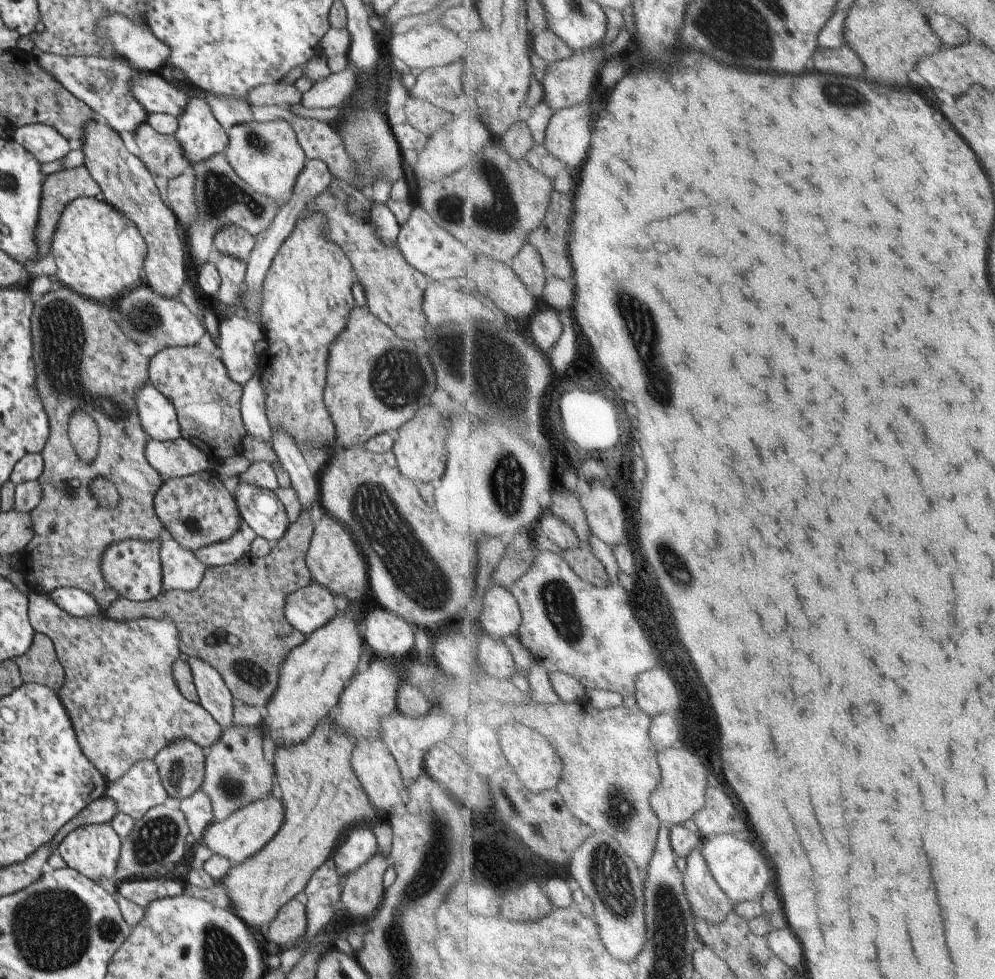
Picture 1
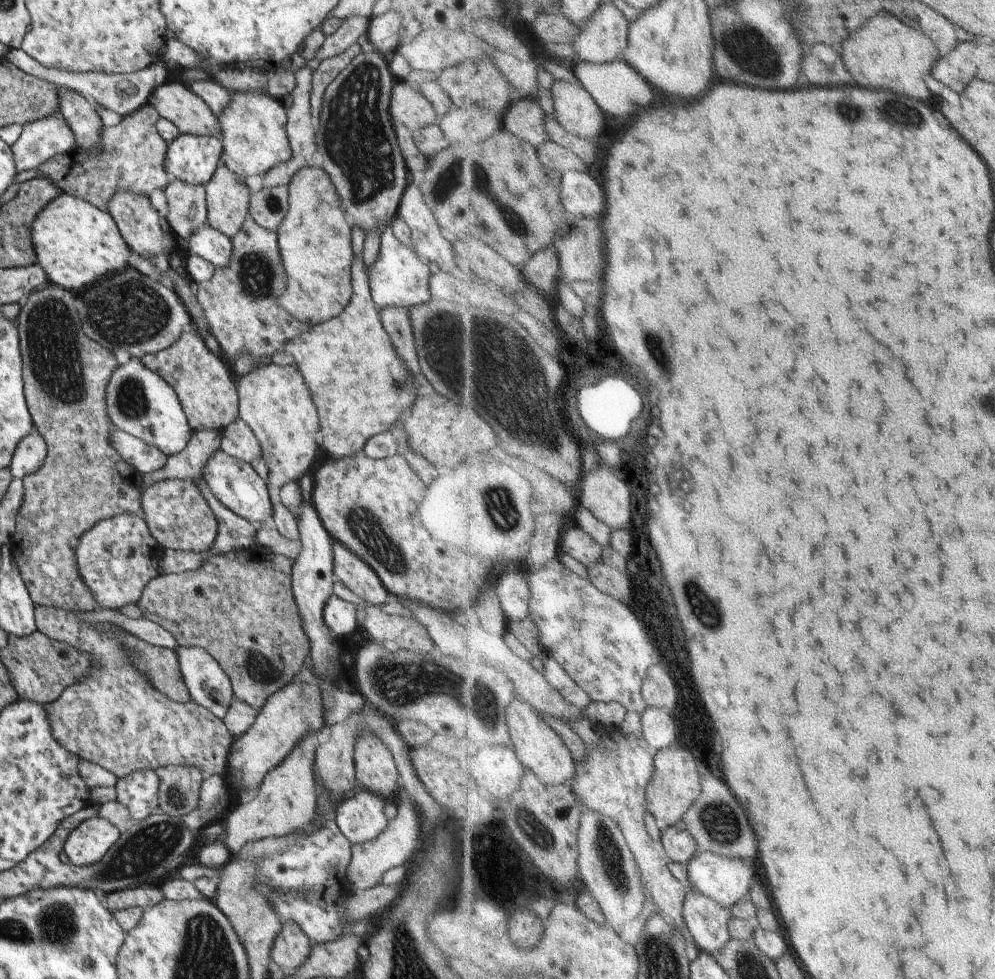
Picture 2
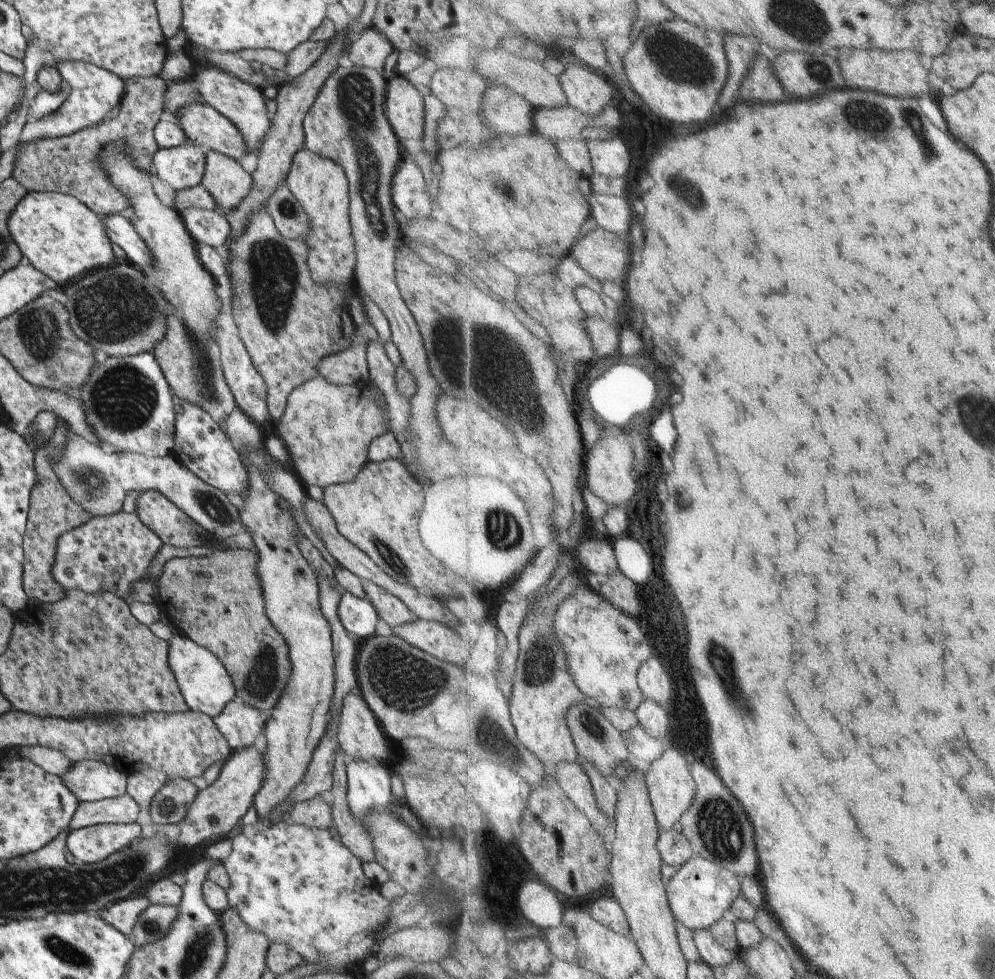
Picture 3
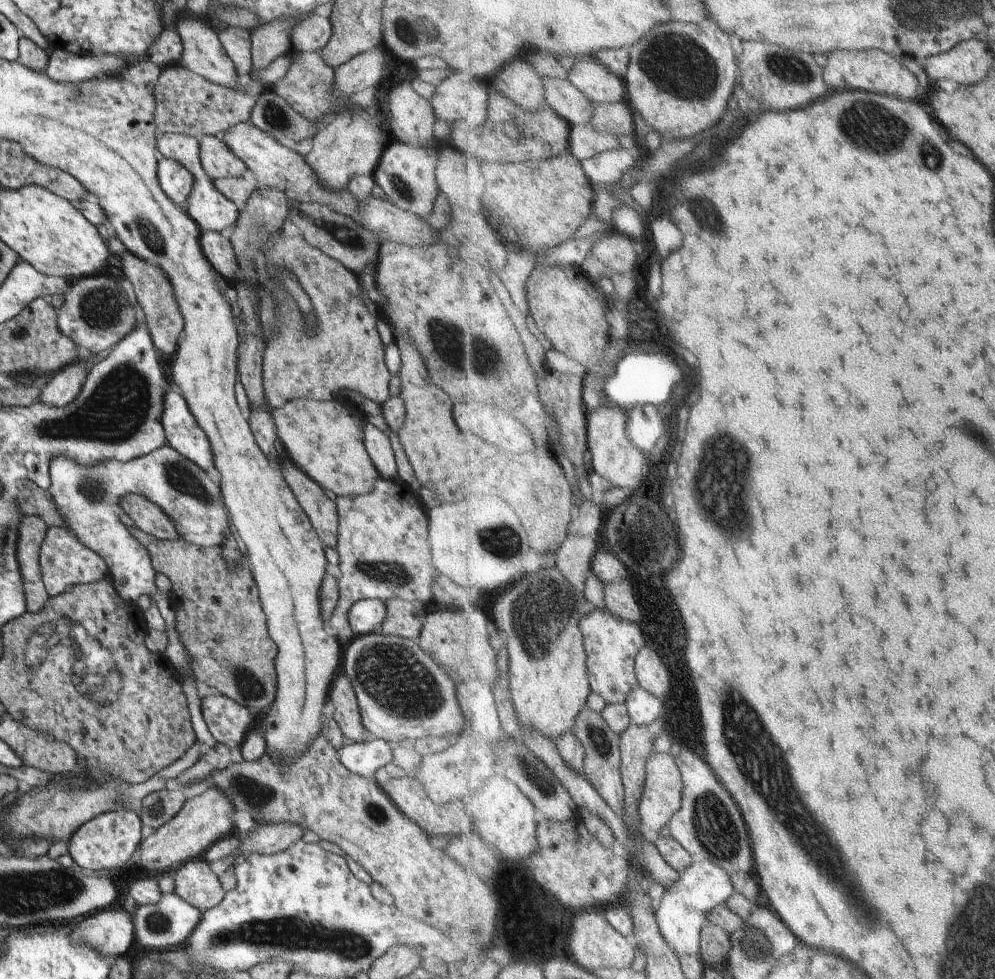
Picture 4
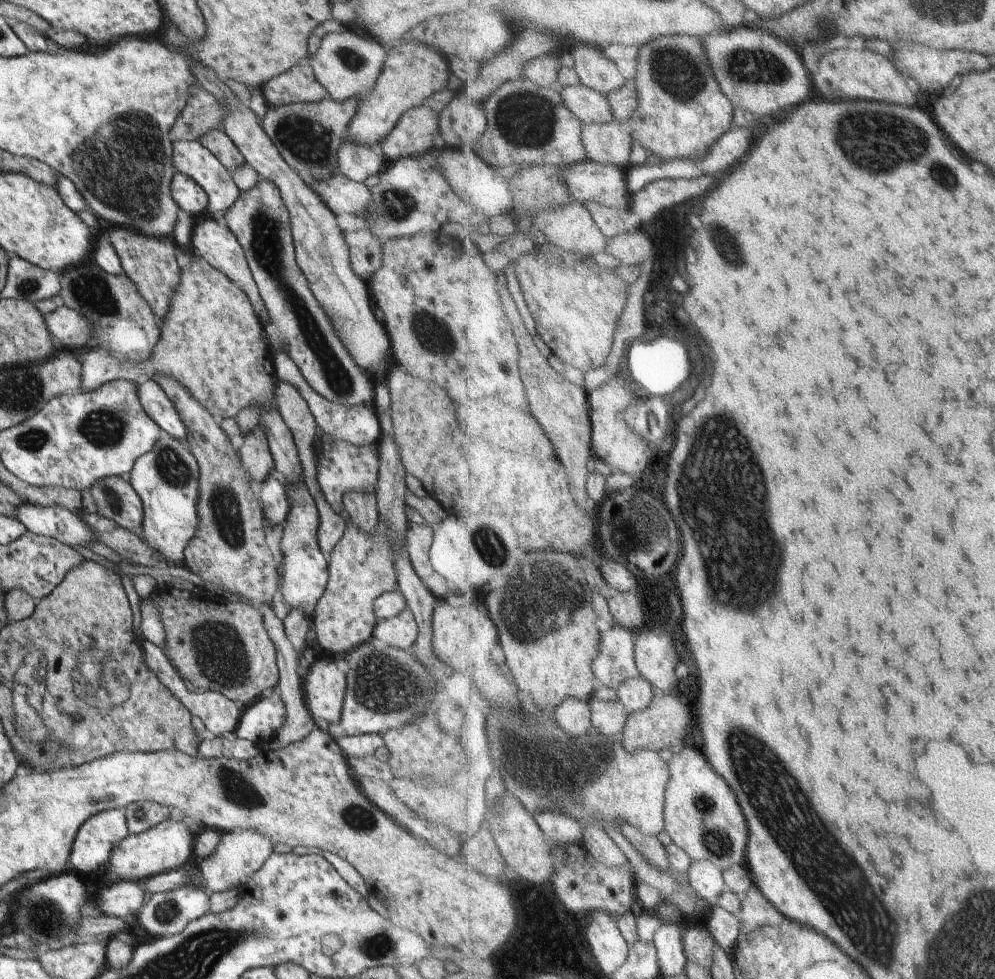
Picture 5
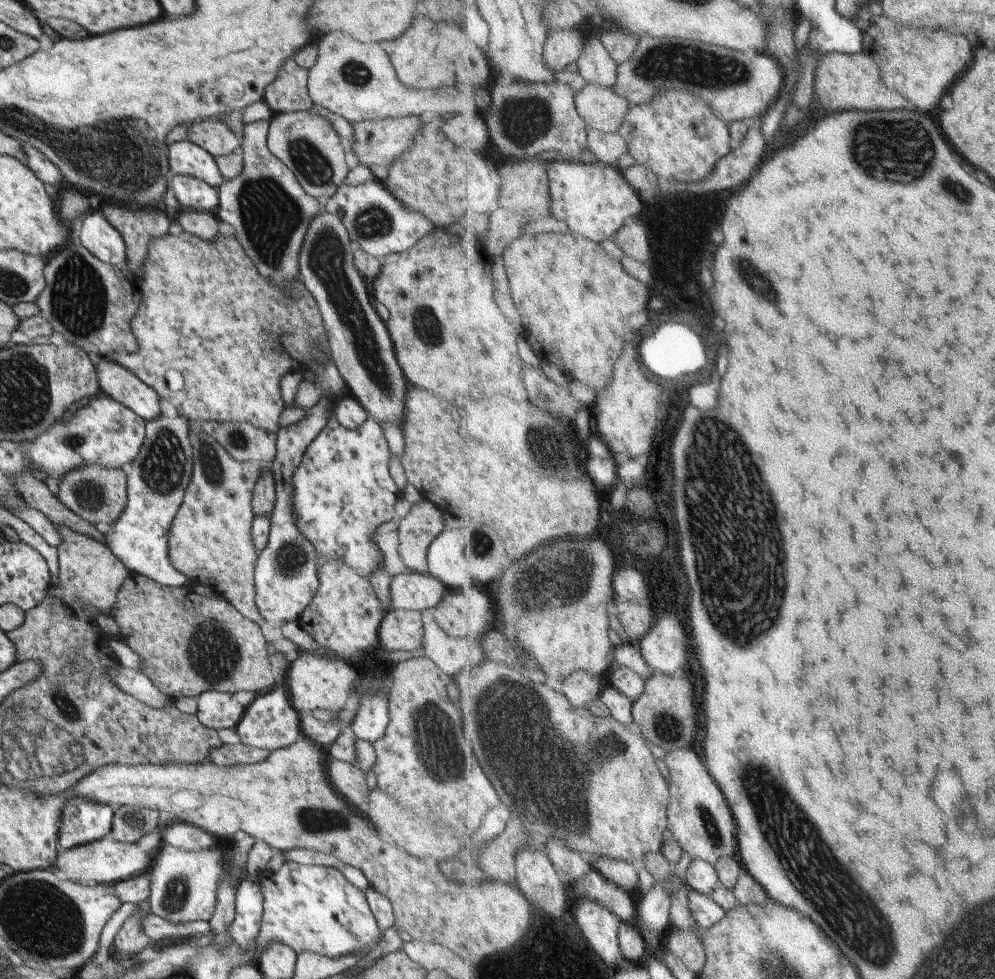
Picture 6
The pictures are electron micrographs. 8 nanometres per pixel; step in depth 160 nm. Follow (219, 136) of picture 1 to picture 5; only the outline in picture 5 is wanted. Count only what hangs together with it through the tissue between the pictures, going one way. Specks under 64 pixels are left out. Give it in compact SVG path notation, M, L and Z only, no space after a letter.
M177 170L170 180L170 195L178 208L190 215L205 209L208 201L201 186Z

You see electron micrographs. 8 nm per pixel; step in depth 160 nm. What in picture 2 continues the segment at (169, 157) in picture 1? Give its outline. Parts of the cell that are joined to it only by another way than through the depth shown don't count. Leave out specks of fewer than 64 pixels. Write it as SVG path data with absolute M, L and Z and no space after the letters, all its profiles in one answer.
M149 101L131 114L121 117L118 123L102 128L98 136L99 152L86 153L74 145L65 152L54 154L48 161L39 163L36 166L38 176L54 183L63 193L86 200L102 211L107 211L107 203L117 190L148 197L153 190L162 190L174 179L162 167L167 143L154 127L159 117Z

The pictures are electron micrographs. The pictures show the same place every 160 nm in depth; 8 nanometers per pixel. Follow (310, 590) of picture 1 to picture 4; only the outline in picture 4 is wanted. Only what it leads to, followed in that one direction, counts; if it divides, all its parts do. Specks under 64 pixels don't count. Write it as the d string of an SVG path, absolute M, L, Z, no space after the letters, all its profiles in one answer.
M361 599L348 610L348 623L355 636L375 633L384 619L386 606L379 599Z

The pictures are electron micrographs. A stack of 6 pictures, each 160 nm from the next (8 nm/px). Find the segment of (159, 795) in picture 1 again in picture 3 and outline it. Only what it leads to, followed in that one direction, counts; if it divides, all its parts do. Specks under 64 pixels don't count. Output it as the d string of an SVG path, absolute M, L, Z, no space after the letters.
M143 769L126 775L126 792L138 805L140 810L147 810L153 795L168 781L168 776L162 772Z

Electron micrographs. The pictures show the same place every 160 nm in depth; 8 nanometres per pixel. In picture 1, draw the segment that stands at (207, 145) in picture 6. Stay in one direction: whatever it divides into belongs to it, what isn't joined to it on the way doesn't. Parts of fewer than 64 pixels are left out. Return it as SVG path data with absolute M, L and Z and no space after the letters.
M223 225L212 238L212 244L223 253L246 262L254 243L254 236L237 225Z

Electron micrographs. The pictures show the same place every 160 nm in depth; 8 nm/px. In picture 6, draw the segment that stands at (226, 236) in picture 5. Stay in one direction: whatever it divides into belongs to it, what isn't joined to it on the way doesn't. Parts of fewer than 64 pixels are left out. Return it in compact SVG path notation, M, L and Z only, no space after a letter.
M179 208L175 214L182 230L202 239L214 239L219 232L220 223L212 212Z

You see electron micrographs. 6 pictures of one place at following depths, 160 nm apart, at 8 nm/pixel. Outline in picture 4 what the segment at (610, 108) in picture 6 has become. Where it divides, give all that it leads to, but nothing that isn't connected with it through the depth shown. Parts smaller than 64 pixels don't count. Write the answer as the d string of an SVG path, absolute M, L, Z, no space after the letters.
M542 75L546 86L546 102L549 106L566 118L571 126L589 124L594 117L596 104L568 78Z

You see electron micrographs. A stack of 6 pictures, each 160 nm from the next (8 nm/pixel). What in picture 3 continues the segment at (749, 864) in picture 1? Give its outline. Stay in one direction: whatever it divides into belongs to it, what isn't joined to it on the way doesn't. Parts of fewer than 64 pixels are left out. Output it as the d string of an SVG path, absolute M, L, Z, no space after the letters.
M695 854L671 877L667 883L666 893L677 922L683 923L695 933L729 916L729 910L735 899L742 894L742 883L739 877L731 875L728 870L723 870L713 861Z

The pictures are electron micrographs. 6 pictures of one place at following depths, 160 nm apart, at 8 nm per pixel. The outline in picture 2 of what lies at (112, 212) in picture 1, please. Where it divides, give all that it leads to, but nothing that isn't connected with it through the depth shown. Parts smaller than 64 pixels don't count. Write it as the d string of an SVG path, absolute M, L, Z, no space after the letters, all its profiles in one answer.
M66 193L52 198L35 214L30 224L30 243L36 262L47 274L49 283L73 293L128 266L129 248L111 215L86 200Z

